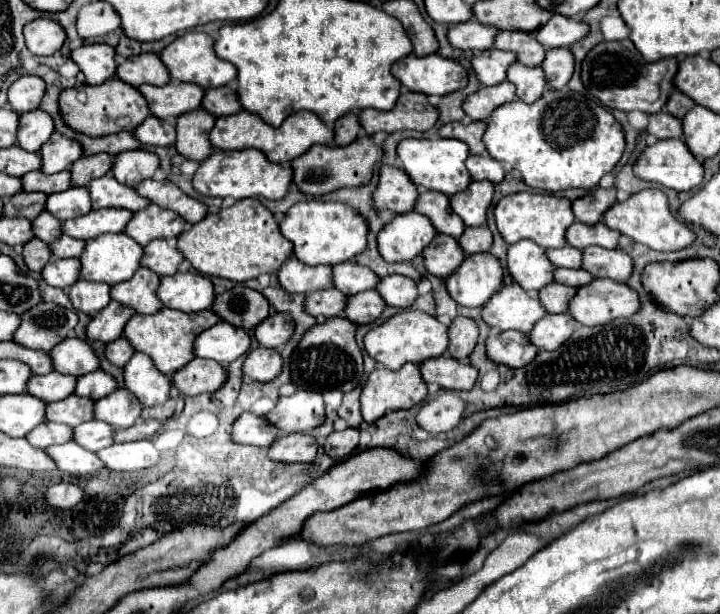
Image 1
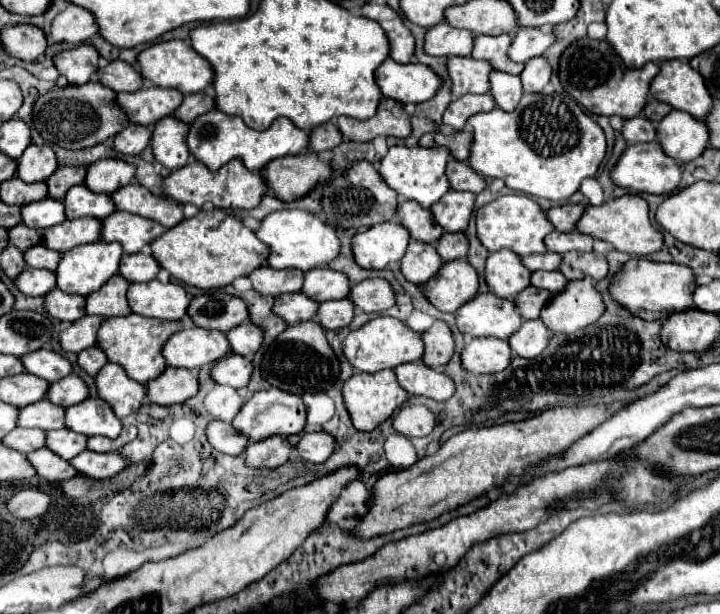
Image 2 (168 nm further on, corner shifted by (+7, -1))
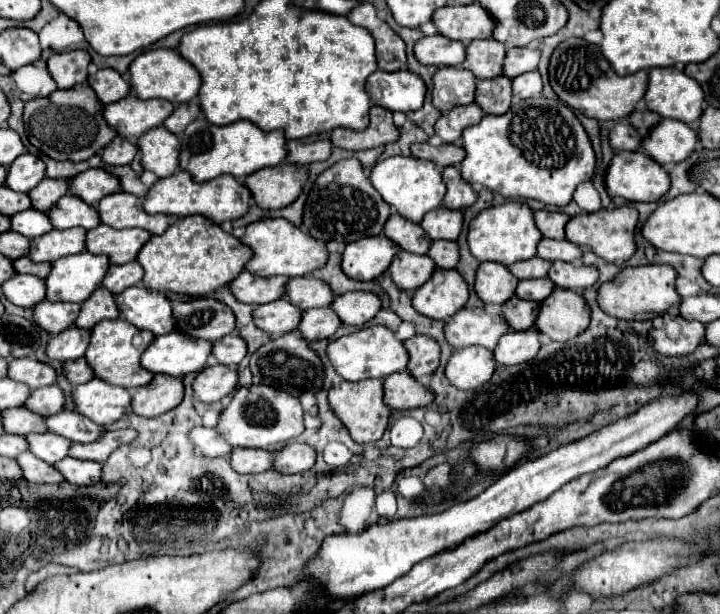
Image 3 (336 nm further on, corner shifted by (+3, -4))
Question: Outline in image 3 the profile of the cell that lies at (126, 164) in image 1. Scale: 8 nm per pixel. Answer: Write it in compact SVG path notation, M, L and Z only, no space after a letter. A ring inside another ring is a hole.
M90 168L78 176L72 178L70 182L70 194L82 198L84 202L96 206L98 200L102 200L104 196L116 194L120 192L120 180L118 176L100 170L100 168Z

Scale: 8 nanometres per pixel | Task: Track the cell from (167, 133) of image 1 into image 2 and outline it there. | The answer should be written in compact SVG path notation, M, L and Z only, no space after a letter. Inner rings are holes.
M128 123L116 137L114 137L114 151L122 155L140 155L144 147L150 143L150 131L142 125Z

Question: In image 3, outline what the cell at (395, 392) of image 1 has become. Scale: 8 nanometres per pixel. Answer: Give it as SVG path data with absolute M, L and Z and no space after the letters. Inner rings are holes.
M342 380L338 386L330 388L328 400L330 400L330 406L334 408L334 412L338 414L338 418L342 420L342 424L350 430L352 438L358 444L374 442L374 440L382 438L382 434L388 426L390 412L392 412L392 408L384 402L384 384L382 384L382 380L362 380L362 382L356 382L356 384Z

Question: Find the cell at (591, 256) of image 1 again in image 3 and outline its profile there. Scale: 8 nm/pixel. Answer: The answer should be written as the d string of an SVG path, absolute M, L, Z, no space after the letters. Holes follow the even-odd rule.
M552 262L548 278L554 280L558 288L570 288L582 292L598 282L598 268L584 266L584 264L566 264L566 262Z

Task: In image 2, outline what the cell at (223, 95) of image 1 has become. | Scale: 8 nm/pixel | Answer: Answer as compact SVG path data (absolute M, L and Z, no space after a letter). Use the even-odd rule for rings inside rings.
M192 93L192 95L184 95L184 101L182 105L176 109L174 117L184 121L184 123L192 123L196 117L212 111L216 105L214 105L214 97L210 93Z

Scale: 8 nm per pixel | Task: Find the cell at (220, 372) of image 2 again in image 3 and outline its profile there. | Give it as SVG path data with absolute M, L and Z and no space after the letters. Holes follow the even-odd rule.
M216 364L198 372L194 380L194 394L202 402L218 402L238 388L238 370Z

